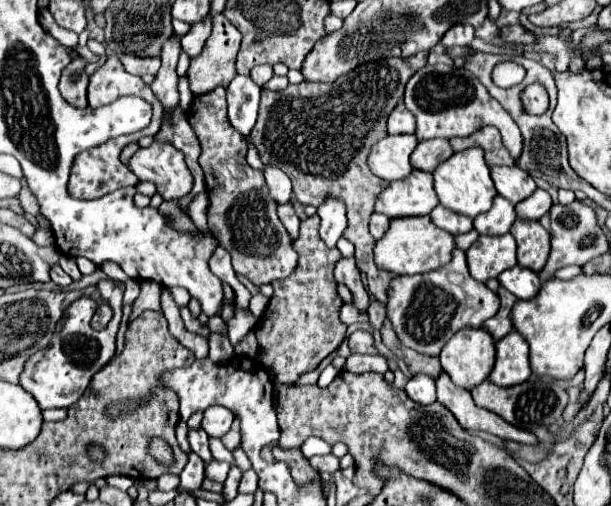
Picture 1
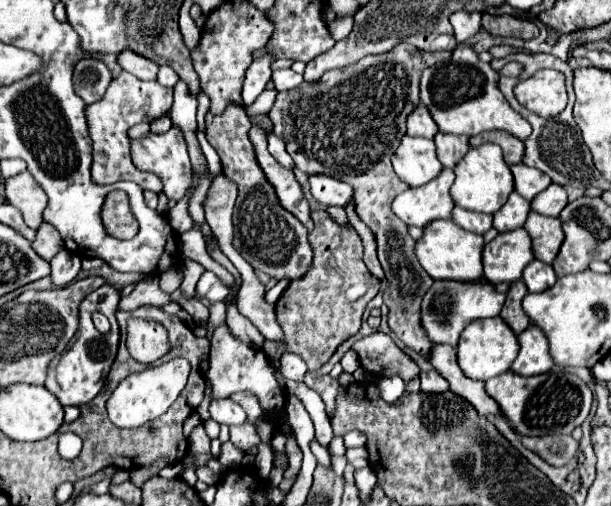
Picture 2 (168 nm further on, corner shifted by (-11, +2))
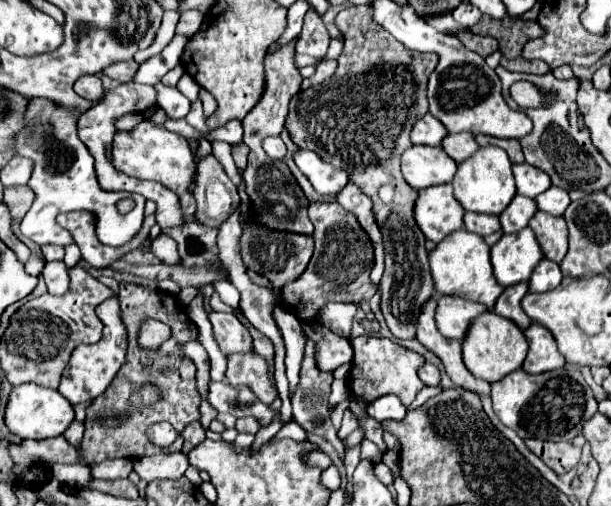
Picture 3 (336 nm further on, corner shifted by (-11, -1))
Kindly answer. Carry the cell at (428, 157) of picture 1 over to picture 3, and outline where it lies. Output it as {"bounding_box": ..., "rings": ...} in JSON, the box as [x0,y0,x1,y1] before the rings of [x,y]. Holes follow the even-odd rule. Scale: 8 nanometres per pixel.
{"bounding_box":[442,133,478,163],"rings":[[[454,133],[454,135],[444,137],[442,147],[456,163],[462,163],[478,149],[478,143],[474,141],[472,133]]]}

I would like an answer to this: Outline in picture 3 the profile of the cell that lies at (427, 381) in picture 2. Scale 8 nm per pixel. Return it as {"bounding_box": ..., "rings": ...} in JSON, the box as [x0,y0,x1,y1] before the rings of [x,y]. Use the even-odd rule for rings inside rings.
{"bounding_box":[418,363,440,387],"rings":[[[424,363],[424,365],[418,369],[418,377],[422,379],[424,385],[436,387],[436,383],[440,383],[440,371],[438,371],[438,367],[432,365],[432,363]]]}

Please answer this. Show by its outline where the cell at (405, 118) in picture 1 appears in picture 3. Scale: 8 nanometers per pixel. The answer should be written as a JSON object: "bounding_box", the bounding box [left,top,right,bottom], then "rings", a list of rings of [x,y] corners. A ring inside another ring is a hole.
{"bounding_box":[412,113,448,145],"rings":[[[426,113],[418,123],[416,127],[412,129],[412,143],[414,145],[440,145],[442,139],[448,135],[446,127],[430,113]]]}

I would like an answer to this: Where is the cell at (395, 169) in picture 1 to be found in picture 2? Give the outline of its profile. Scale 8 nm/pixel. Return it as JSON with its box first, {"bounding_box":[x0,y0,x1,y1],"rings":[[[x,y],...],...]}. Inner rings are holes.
{"bounding_box":[392,136,442,186],"rings":[[[404,136],[398,150],[392,156],[394,172],[408,186],[422,186],[436,178],[442,164],[436,160],[434,140]]]}

